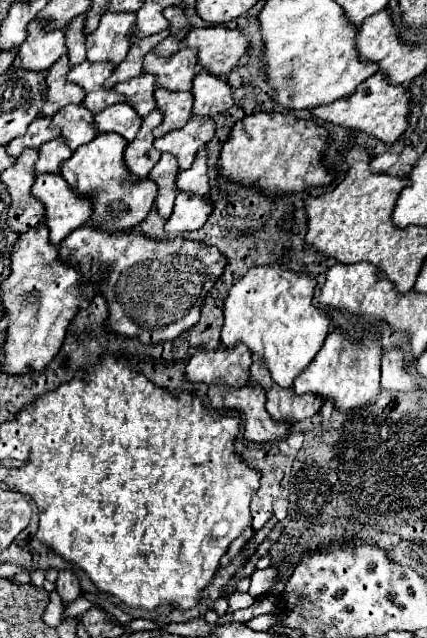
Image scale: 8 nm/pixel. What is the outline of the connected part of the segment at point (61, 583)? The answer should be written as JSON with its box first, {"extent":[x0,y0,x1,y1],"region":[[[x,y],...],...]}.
{"extent":[55,571,81,603],"region":[[[59,571],[59,579],[57,579],[55,587],[57,587],[63,603],[71,603],[81,593],[81,589],[77,589],[79,579],[77,579],[77,575],[73,571]]]}

